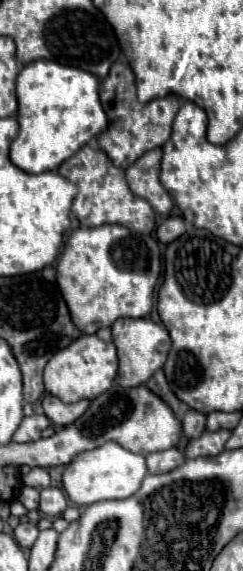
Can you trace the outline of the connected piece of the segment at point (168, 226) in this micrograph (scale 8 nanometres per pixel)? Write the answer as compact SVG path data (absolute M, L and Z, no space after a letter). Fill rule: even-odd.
M168 217L168 219L164 219L160 225L158 225L158 229L156 229L156 235L158 235L158 239L162 241L162 243L172 243L176 237L180 237L184 233L184 221L182 221L182 217Z

